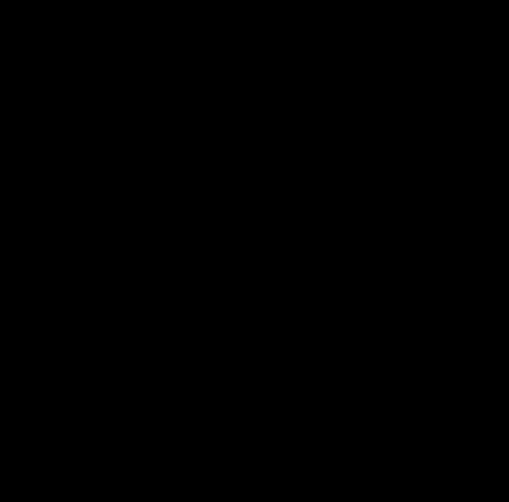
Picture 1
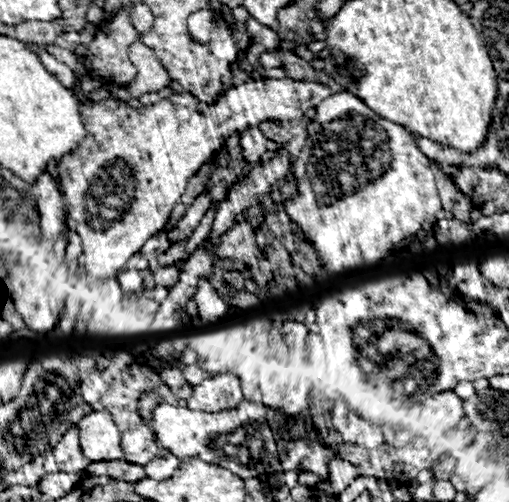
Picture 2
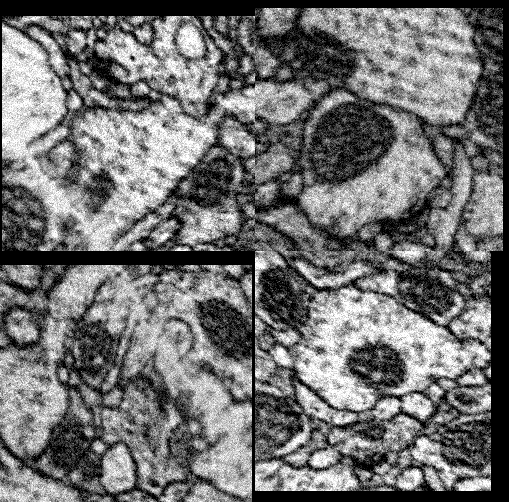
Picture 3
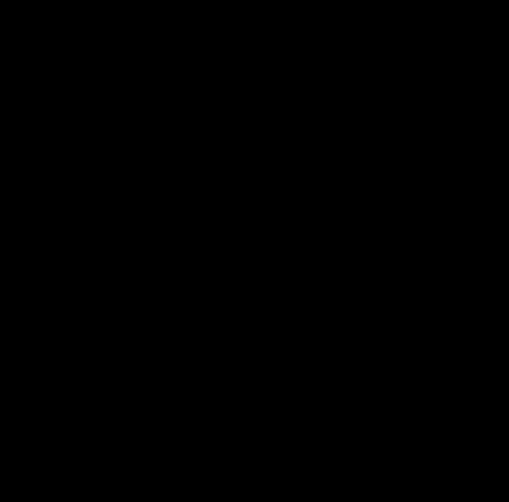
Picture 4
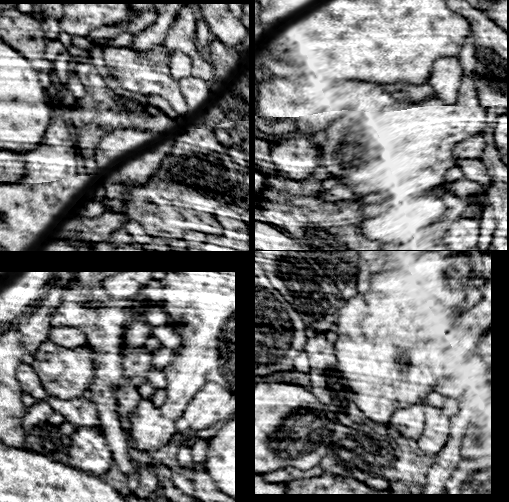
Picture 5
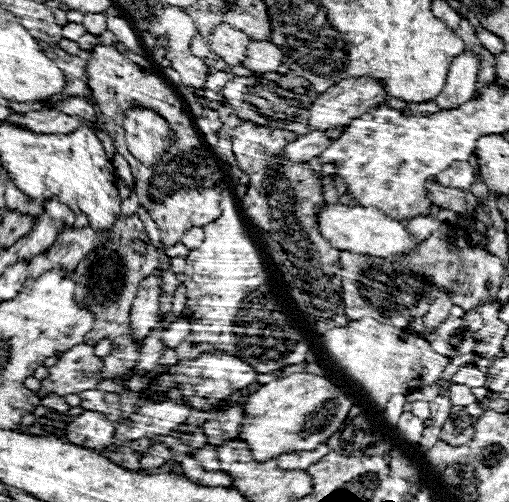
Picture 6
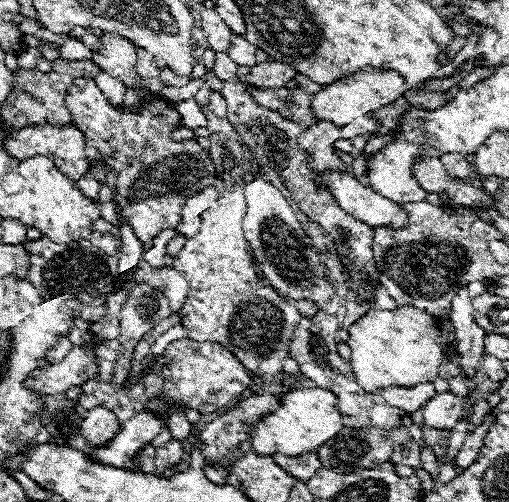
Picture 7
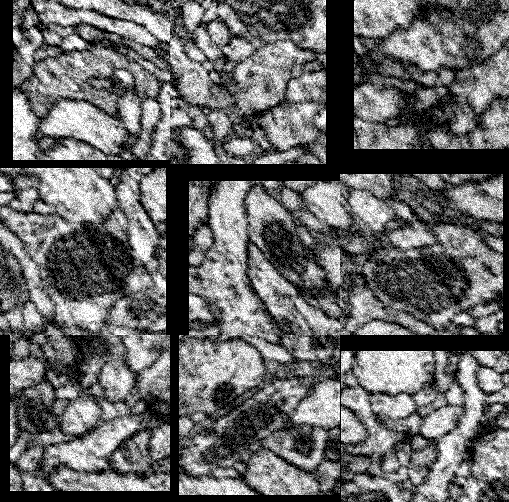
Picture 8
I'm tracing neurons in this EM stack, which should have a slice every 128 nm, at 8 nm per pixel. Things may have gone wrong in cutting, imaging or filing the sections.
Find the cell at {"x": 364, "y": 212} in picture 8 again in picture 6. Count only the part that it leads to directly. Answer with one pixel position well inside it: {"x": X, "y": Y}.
{"x": 392, "y": 154}

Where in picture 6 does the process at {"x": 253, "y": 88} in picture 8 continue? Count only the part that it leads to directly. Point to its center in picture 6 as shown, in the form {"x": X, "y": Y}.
{"x": 290, "y": 81}

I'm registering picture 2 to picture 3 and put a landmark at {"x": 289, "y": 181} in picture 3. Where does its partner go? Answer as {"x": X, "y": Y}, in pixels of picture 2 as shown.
{"x": 295, "y": 184}

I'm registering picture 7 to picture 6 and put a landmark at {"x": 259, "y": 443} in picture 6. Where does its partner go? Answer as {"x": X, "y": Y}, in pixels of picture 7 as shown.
{"x": 254, "y": 452}

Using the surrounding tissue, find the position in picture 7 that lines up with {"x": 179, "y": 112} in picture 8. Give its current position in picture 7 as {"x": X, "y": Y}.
{"x": 180, "y": 119}

